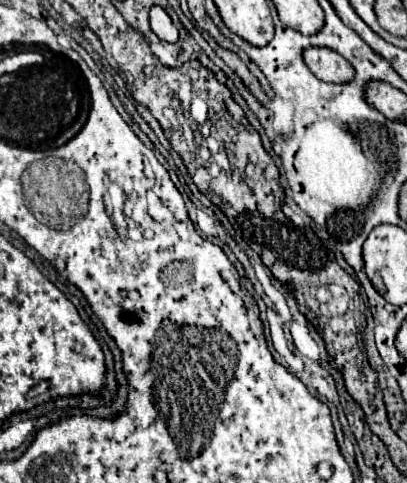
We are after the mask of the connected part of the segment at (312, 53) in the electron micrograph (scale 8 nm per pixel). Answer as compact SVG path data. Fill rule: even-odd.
M310 47L304 51L304 61L310 71L328 83L350 83L354 79L354 67L336 51L326 47Z

